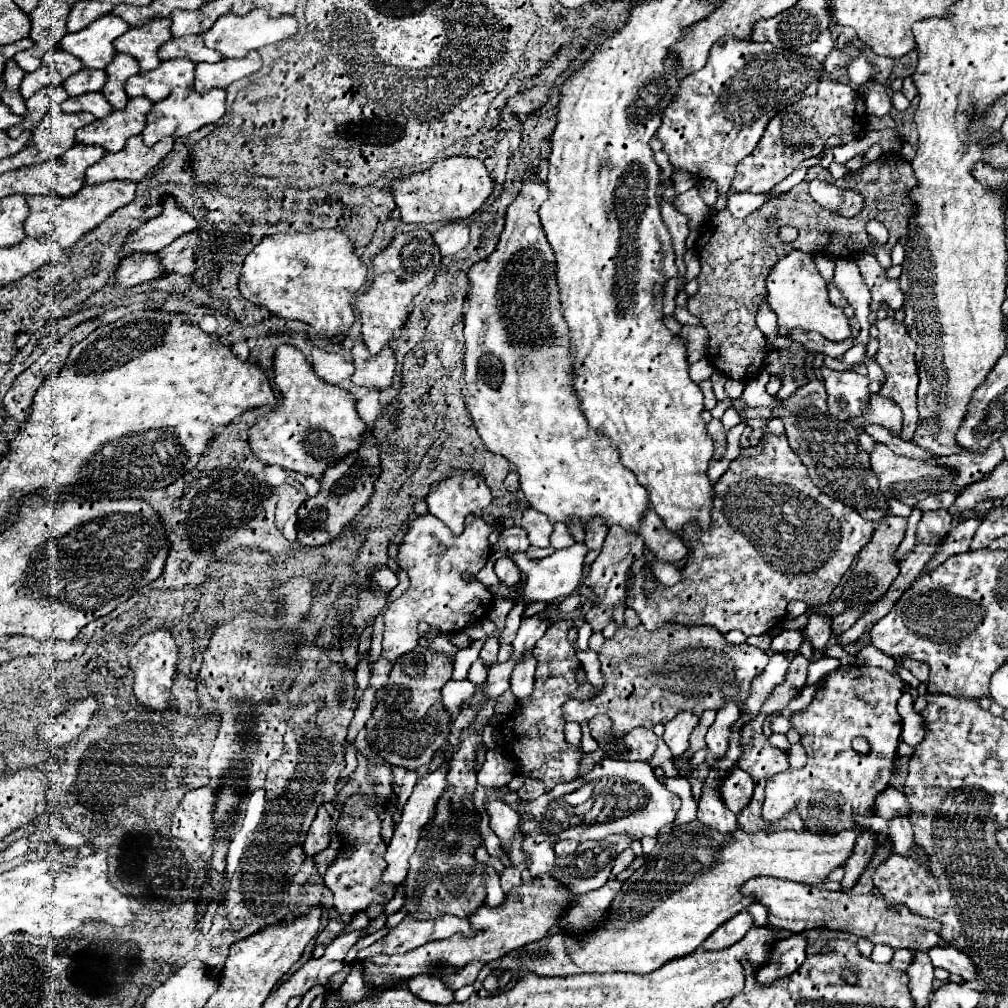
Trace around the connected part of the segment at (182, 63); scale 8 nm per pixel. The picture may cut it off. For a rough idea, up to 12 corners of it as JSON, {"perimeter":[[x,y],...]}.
{"perimeter":[[165,60],[129,78],[129,98],[161,102],[193,86],[195,64]]}

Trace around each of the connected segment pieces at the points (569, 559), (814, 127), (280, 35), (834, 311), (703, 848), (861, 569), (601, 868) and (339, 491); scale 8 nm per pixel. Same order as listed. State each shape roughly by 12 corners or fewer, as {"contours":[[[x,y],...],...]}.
{"contours":[[[585,544],[555,550],[531,562],[517,554],[527,574],[523,600],[555,602],[581,584]],[[821,80],[777,112],[731,190],[769,192],[829,136],[865,130],[863,96]],[[263,8],[221,16],[205,34],[223,58],[297,34],[295,16],[269,18]],[[793,250],[767,276],[781,336],[851,336],[813,256]],[[667,826],[609,916],[501,958],[527,974],[649,974],[755,900],[819,884],[859,828],[723,836]],[[887,516],[841,590],[847,610],[877,602],[899,574],[907,520]],[[633,836],[581,842],[553,878],[577,894],[601,888]],[[379,448],[325,470],[297,512],[297,542],[335,540],[373,496]]]}

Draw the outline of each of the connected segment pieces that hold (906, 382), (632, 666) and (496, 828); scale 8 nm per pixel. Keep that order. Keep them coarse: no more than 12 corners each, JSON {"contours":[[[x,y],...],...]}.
{"contours":[[[877,320],[881,394],[903,410],[901,438],[917,428],[915,342],[903,322]],[[621,626],[567,722],[615,732],[739,704],[769,664],[717,628]],[[487,788],[485,810],[511,866],[529,868],[507,788]]]}

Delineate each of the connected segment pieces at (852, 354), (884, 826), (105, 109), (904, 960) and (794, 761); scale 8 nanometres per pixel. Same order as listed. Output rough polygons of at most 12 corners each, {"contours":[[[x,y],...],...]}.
{"contours":[[[866,345],[850,348],[841,362],[841,370],[863,365]],[[857,816],[855,822],[876,832],[888,829],[888,820],[879,816]],[[87,92],[67,98],[63,112],[91,112],[105,118],[113,106],[101,92]],[[895,950],[893,968],[903,970],[913,962],[913,950]],[[801,744],[787,750],[789,764],[801,768],[805,764],[805,750]]]}

